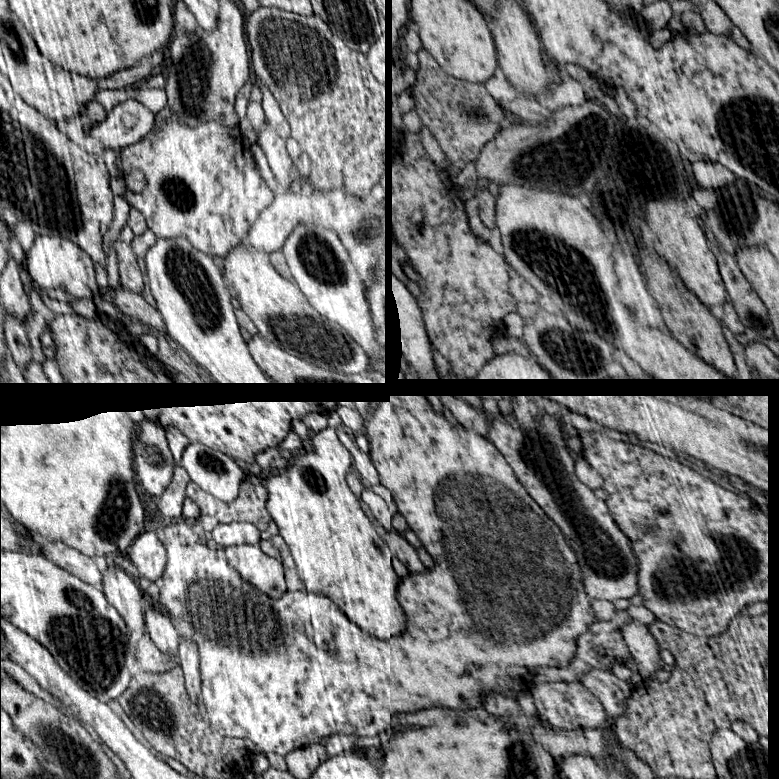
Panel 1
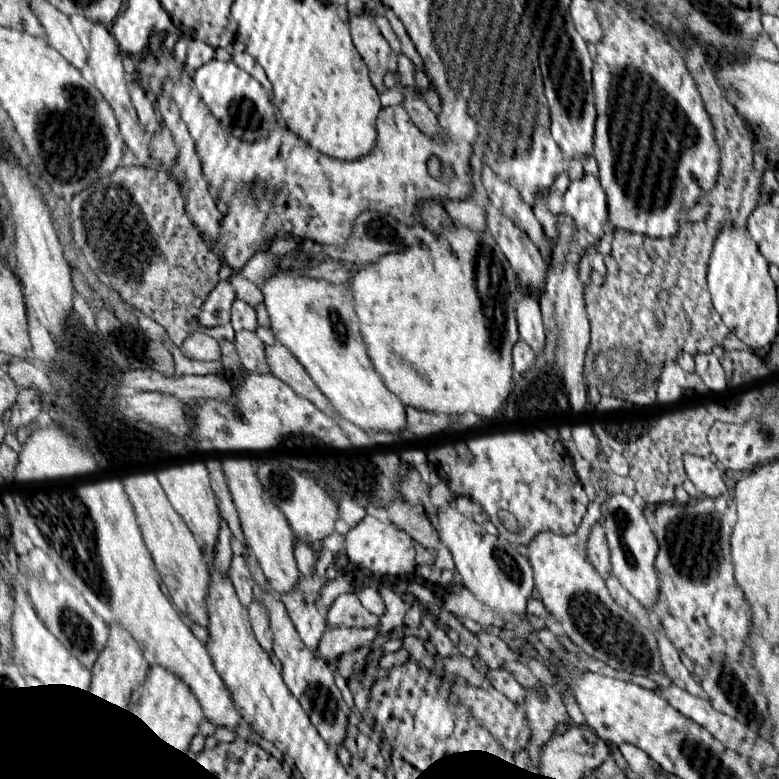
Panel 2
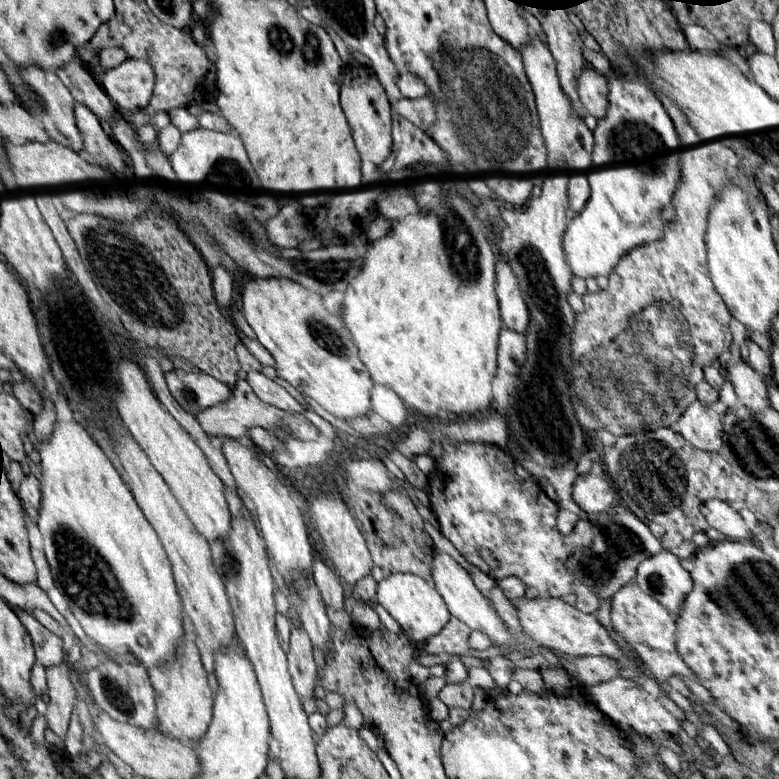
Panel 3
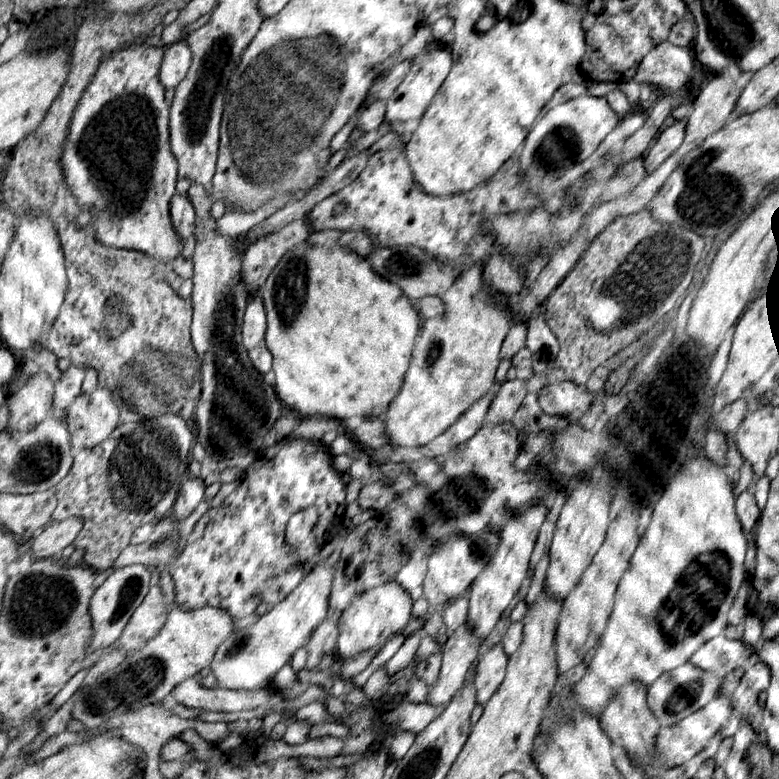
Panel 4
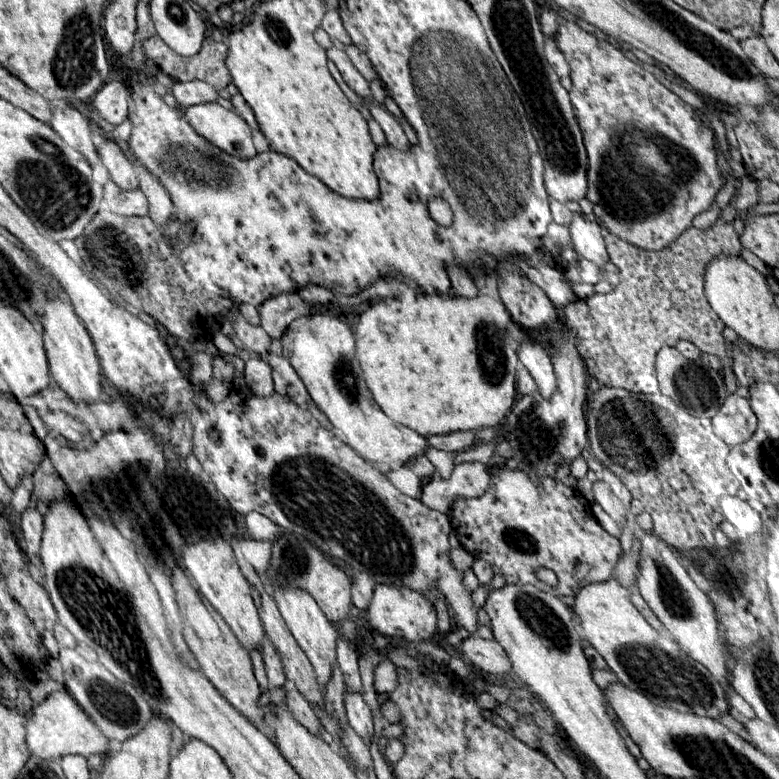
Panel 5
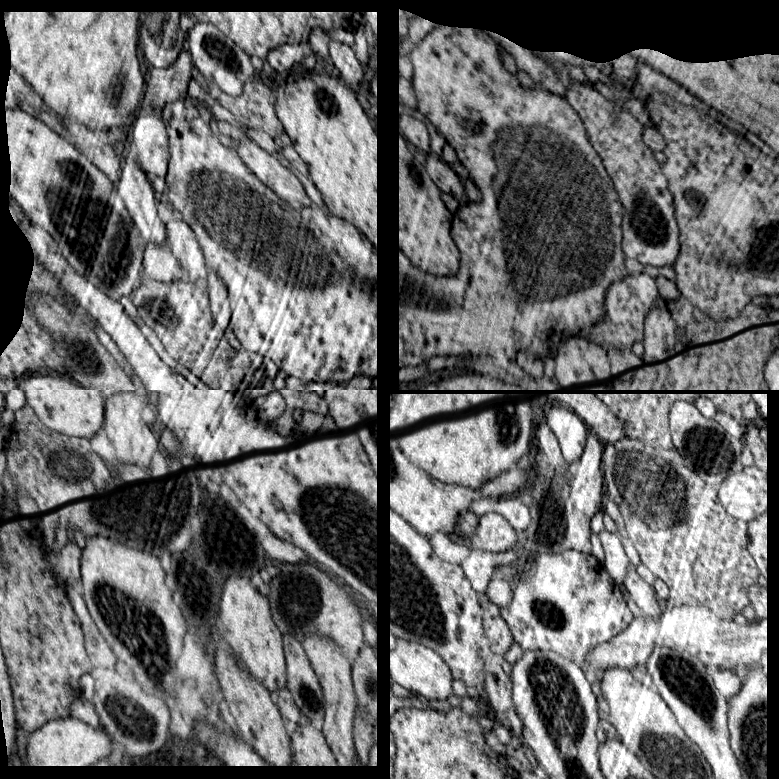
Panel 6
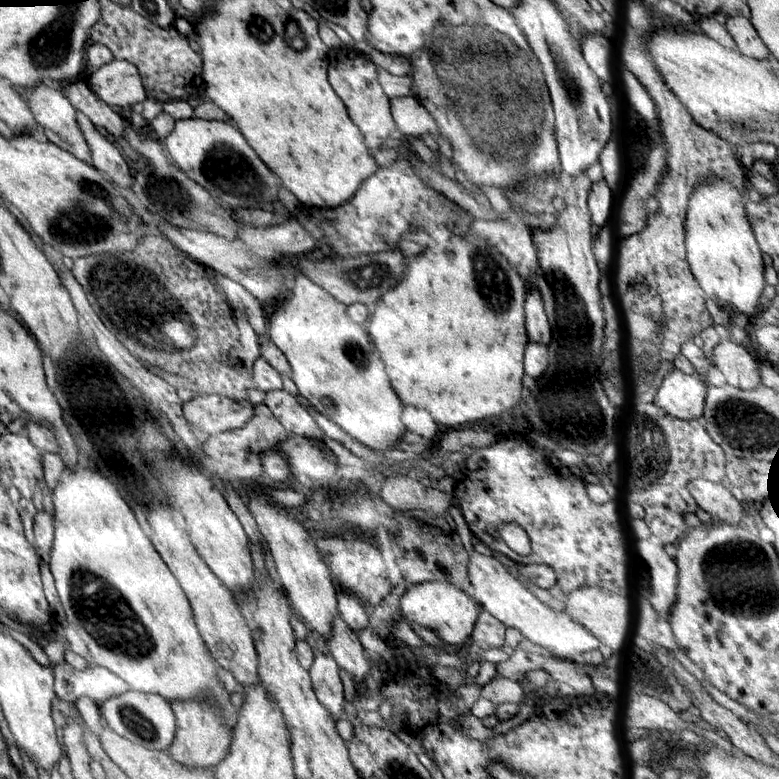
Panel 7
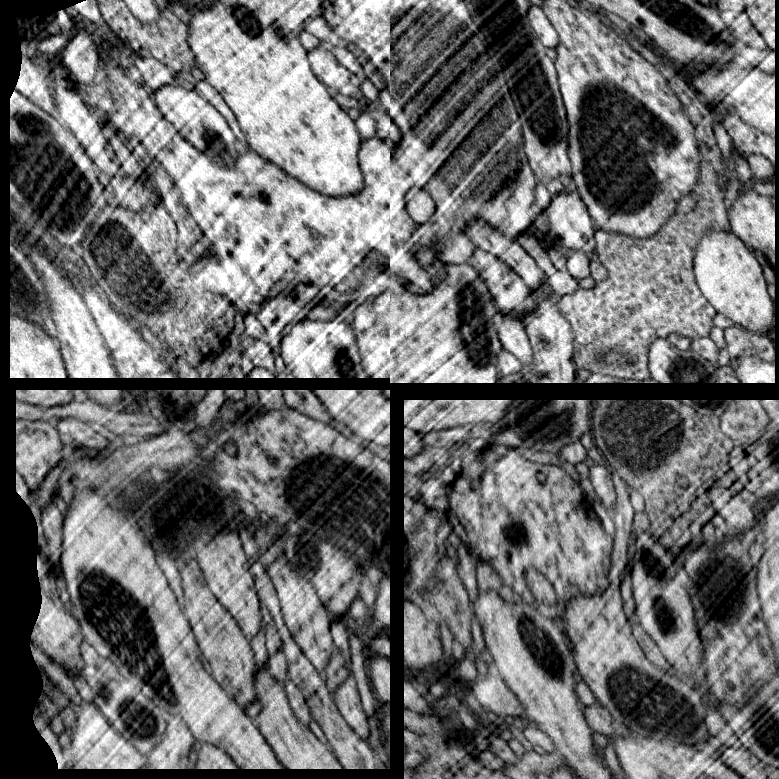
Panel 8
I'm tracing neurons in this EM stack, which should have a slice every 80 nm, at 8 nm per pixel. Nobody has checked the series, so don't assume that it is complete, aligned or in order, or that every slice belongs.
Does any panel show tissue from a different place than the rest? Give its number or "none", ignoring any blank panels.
none

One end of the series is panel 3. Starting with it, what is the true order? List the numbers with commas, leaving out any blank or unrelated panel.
3, 7, 4, 2, 8, 5, 1, 6

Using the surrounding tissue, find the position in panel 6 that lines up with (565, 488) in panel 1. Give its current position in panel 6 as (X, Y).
(631, 148)

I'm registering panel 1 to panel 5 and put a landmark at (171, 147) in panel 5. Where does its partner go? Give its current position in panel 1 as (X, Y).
(208, 595)

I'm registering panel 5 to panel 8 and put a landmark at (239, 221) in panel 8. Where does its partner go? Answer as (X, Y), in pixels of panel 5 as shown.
(249, 217)

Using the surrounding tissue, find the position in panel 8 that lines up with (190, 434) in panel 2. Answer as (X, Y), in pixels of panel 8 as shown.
(218, 475)

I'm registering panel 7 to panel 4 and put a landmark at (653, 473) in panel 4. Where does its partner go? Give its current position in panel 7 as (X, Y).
(136, 492)

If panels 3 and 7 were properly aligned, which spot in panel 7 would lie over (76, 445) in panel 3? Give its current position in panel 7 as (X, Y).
(86, 476)

